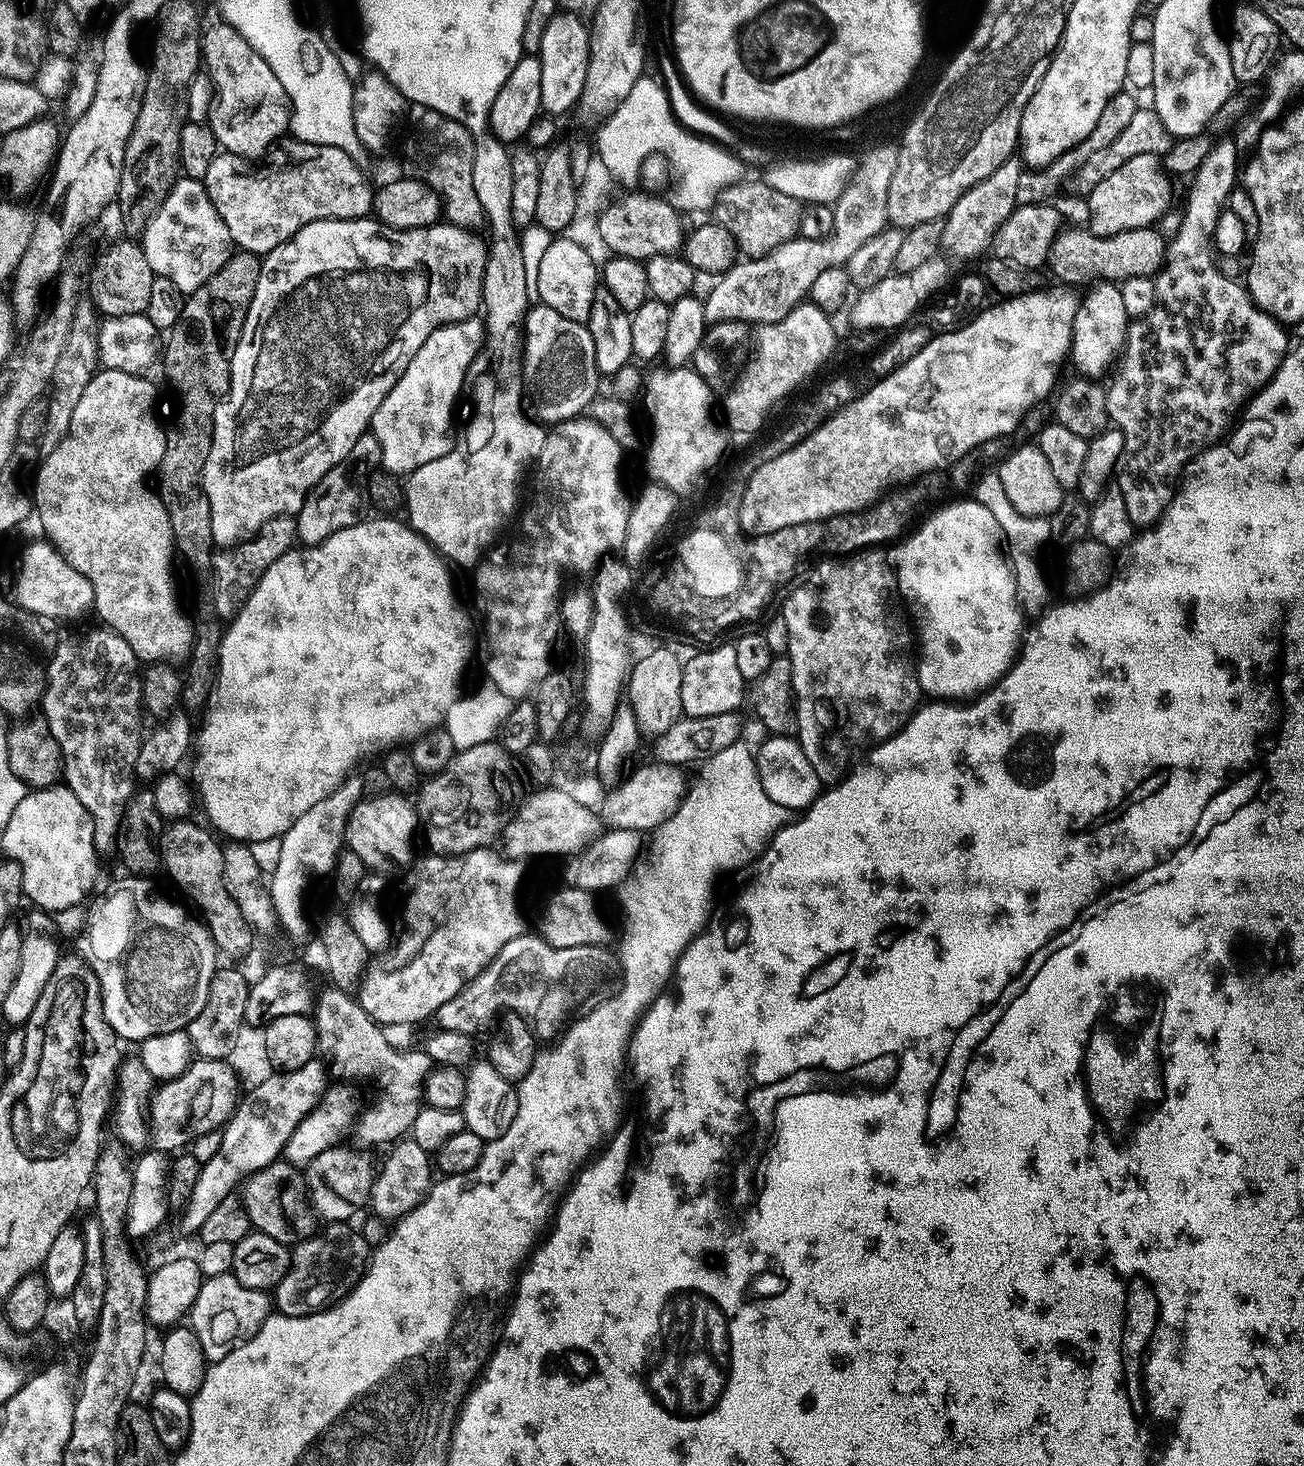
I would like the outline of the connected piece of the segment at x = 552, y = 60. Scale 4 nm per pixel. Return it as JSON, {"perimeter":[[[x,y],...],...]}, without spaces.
{"perimeter":[[[561,11],[546,26],[546,34],[542,34],[542,46],[538,53],[538,59],[542,66],[542,98],[541,109],[548,114],[556,112],[568,112],[580,103],[582,86],[586,82],[586,70],[590,58],[590,28],[584,24],[575,12]]]}

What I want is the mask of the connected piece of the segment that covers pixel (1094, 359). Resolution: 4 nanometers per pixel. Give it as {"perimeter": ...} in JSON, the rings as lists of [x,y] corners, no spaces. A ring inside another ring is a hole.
{"perimeter":[[[1096,282],[1082,296],[1074,318],[1070,364],[1077,368],[1084,378],[1100,378],[1108,367],[1117,363],[1128,339],[1130,319],[1122,302],[1122,288],[1116,282]],[[1093,287],[1093,288],[1092,288]],[[1092,288],[1092,289],[1091,289]]]}

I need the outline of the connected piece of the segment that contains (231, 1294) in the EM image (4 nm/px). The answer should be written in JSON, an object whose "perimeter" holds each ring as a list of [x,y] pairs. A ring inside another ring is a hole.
{"perimeter":[[[233,1274],[210,1276],[203,1281],[197,1300],[191,1306],[190,1327],[197,1334],[205,1359],[215,1362],[254,1336],[273,1312],[274,1300],[267,1291],[242,1286]]]}

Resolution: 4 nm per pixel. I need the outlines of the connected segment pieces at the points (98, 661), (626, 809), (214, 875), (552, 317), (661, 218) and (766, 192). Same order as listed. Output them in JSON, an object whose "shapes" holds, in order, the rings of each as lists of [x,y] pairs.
{"shapes":[[[[97,626],[85,636],[73,640],[61,639],[46,660],[46,679],[42,701],[42,717],[49,724],[49,735],[56,740],[61,757],[85,756],[84,768],[67,769],[67,788],[86,806],[94,822],[94,846],[97,853],[112,852],[116,834],[129,807],[128,799],[138,786],[134,779],[135,759],[138,758],[140,734],[141,673],[136,673],[138,659],[130,644],[112,629]]],[[[648,764],[645,768],[636,768],[632,776],[625,775],[620,783],[611,789],[612,792],[604,800],[602,819],[611,829],[633,828],[643,834],[651,833],[660,827],[660,816],[664,808],[679,808],[686,792],[683,771],[672,766]]],[[[189,819],[172,822],[167,825],[165,832],[163,829],[159,833],[158,851],[163,871],[168,871],[173,882],[200,907],[204,915],[203,923],[212,934],[211,943],[228,956],[243,958],[253,947],[254,932],[242,918],[238,902],[234,902],[226,886],[222,886],[224,849],[221,841],[216,841],[217,837],[207,827],[204,829],[202,825],[192,823]]],[[[537,303],[529,307],[526,313],[526,319],[522,325],[526,333],[526,368],[530,373],[530,380],[536,383],[536,408],[539,419],[545,425],[551,426],[558,424],[562,420],[570,420],[581,415],[580,412],[589,407],[596,400],[600,391],[600,380],[602,373],[599,366],[596,365],[594,338],[591,337],[591,331],[587,323],[562,318],[558,310],[552,310],[550,306]]],[[[644,190],[637,191],[621,200],[613,199],[599,213],[601,242],[609,248],[609,253],[617,256],[647,258],[679,253],[686,239],[686,228],[680,225],[681,213],[667,199],[658,200],[662,198]]],[[[745,179],[720,191],[714,209],[715,223],[726,226],[736,240],[737,249],[745,257],[764,256],[782,246],[787,240],[797,239],[802,217],[802,204],[781,190],[776,190],[763,179]]]]}

